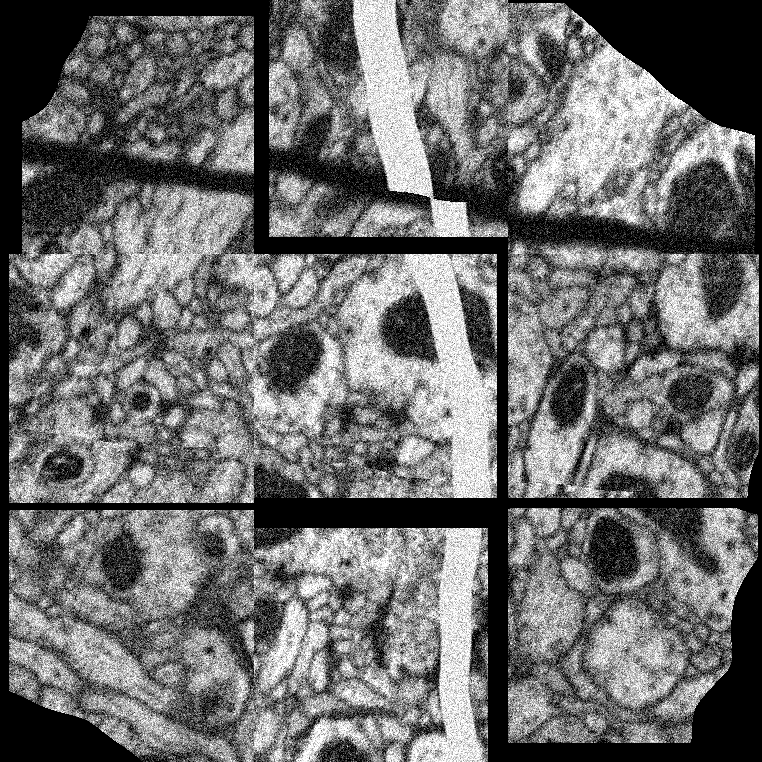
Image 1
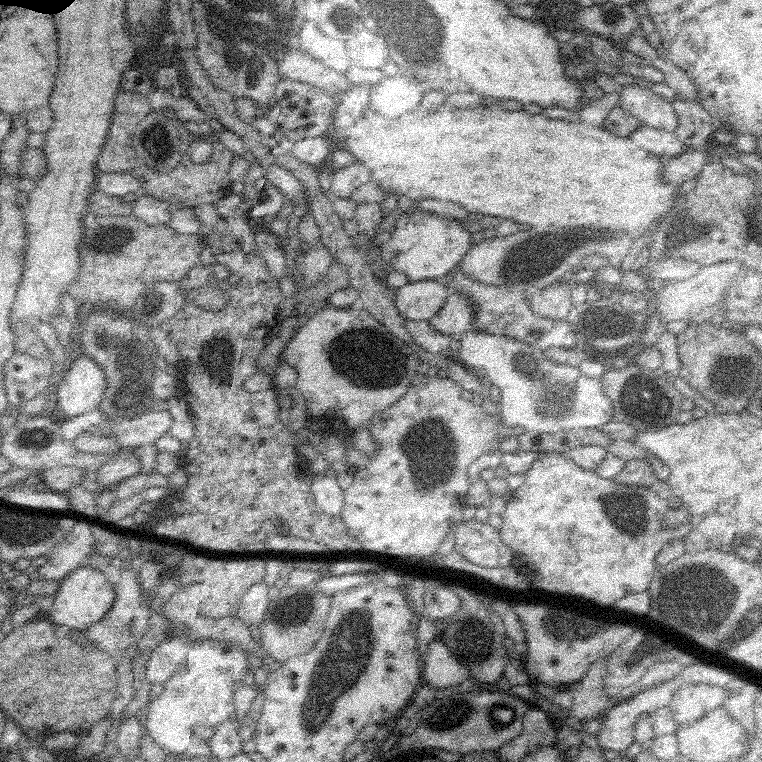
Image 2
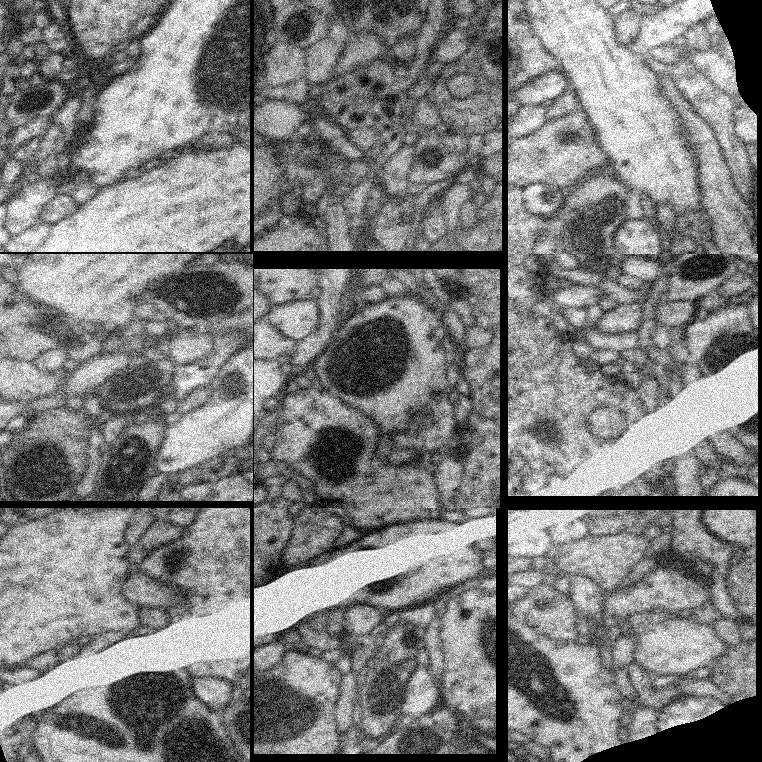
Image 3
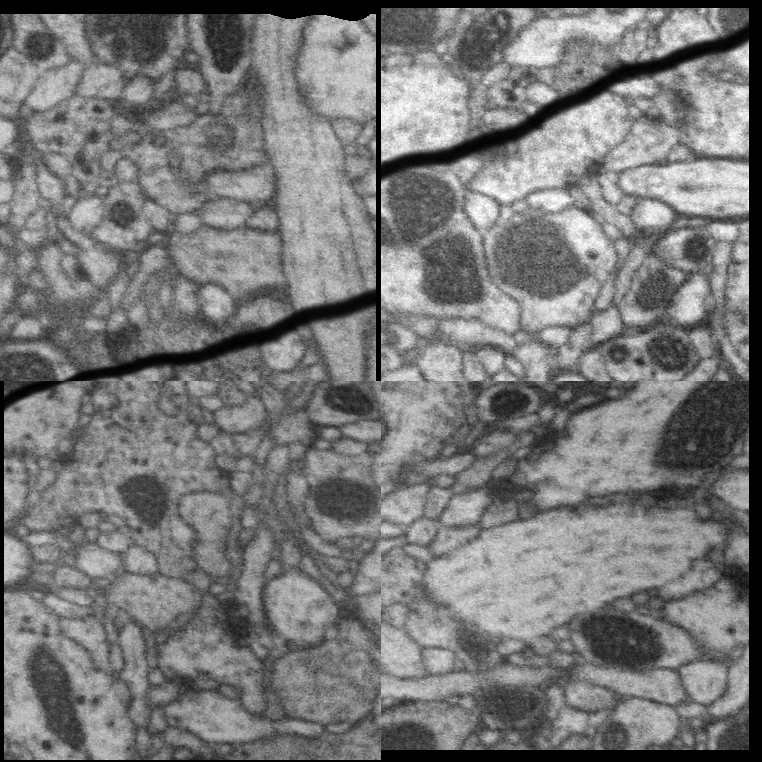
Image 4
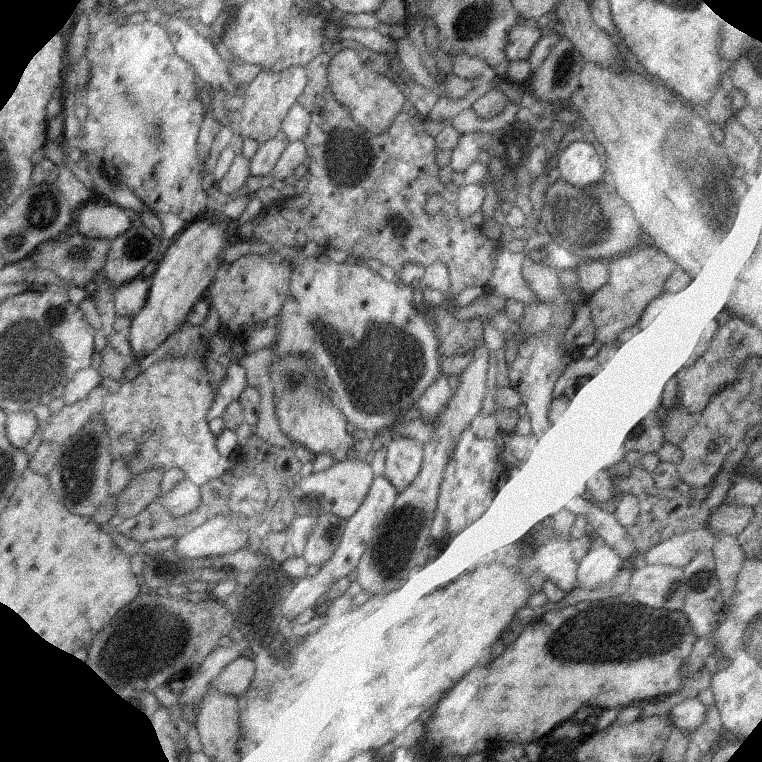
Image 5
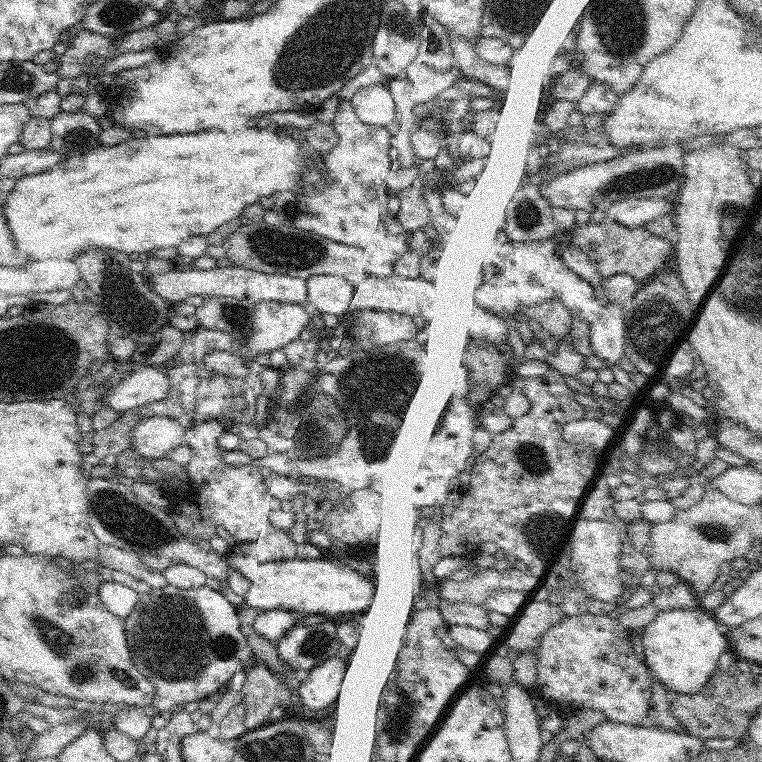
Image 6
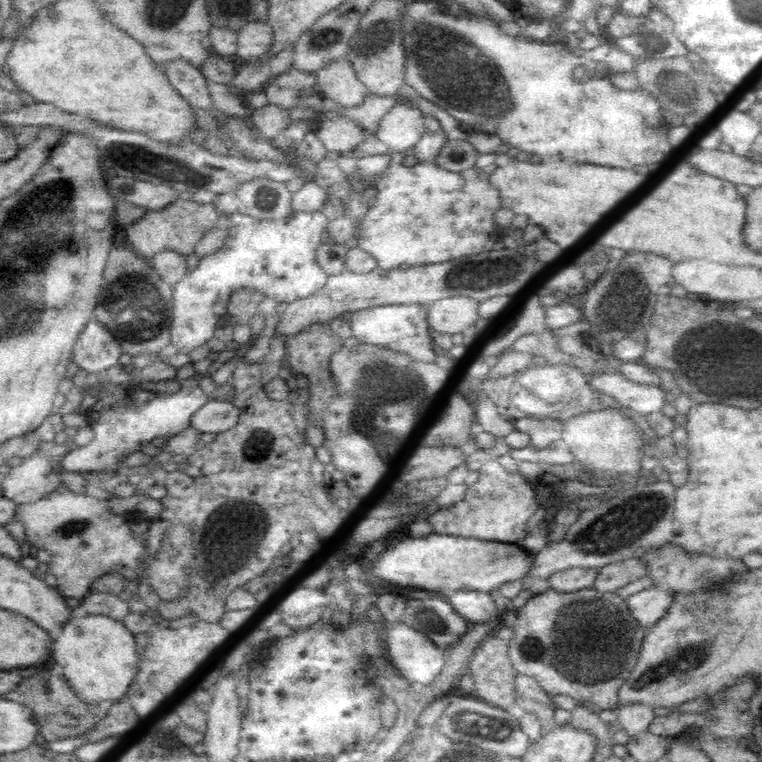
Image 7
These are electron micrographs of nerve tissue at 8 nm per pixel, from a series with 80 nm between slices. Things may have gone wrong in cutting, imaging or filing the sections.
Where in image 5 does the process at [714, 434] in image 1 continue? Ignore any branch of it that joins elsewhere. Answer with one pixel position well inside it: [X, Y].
[104, 220]

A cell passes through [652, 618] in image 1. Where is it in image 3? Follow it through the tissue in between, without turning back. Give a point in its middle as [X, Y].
[668, 645]

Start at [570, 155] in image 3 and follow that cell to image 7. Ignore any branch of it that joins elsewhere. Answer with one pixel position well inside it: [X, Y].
[178, 228]

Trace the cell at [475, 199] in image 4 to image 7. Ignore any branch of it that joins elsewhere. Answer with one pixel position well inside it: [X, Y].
[650, 606]

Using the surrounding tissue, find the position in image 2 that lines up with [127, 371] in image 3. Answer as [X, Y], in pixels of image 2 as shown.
[618, 309]

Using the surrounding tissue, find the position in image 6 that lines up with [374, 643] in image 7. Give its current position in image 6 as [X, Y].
[399, 680]

